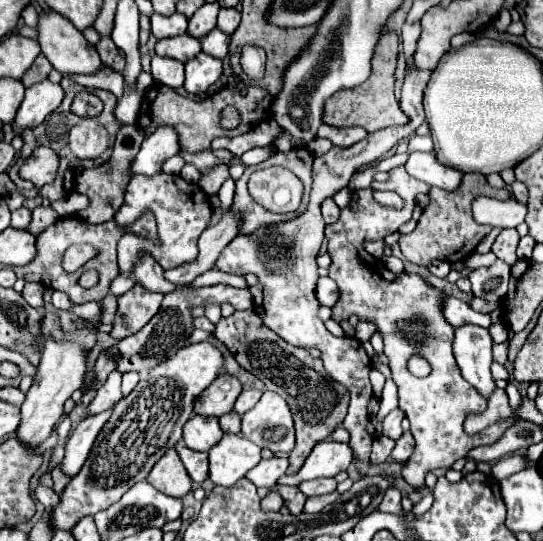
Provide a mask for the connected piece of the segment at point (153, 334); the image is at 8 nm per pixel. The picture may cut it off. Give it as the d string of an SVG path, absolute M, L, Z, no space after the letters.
M215 284L215 286L207 286L207 288L183 288L183 290L175 290L165 294L163 298L163 306L159 308L159 312L145 324L145 328L133 336L127 336L123 340L119 340L113 346L115 352L115 362L117 362L117 370L121 374L125 372L149 372L151 368L155 368L159 362L171 358L179 348L187 346L189 342L189 334L191 330L183 330L183 314L189 314L191 308L195 306L203 306L203 304L223 304L223 302L231 302L237 310L247 310L253 308L253 298L249 290L237 290L237 288L229 288L225 284Z

